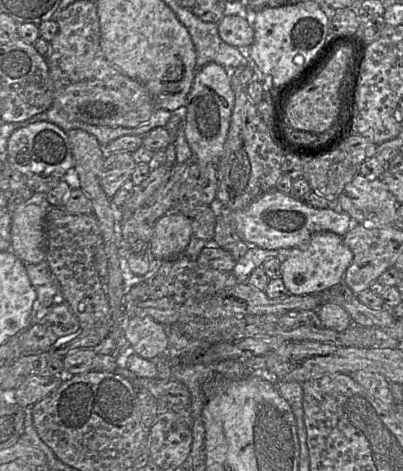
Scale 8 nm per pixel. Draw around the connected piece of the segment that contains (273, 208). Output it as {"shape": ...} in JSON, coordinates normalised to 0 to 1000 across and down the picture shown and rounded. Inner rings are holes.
{"shape":[[[685,401],[630,423],[610,442],[591,448],[561,448],[578,469],[593,507],[615,520],[663,531],[727,529],[759,518],[777,497],[826,493],[851,503],[866,490],[871,461],[839,444],[834,425],[814,442],[779,442],[752,425],[705,412]]]}

